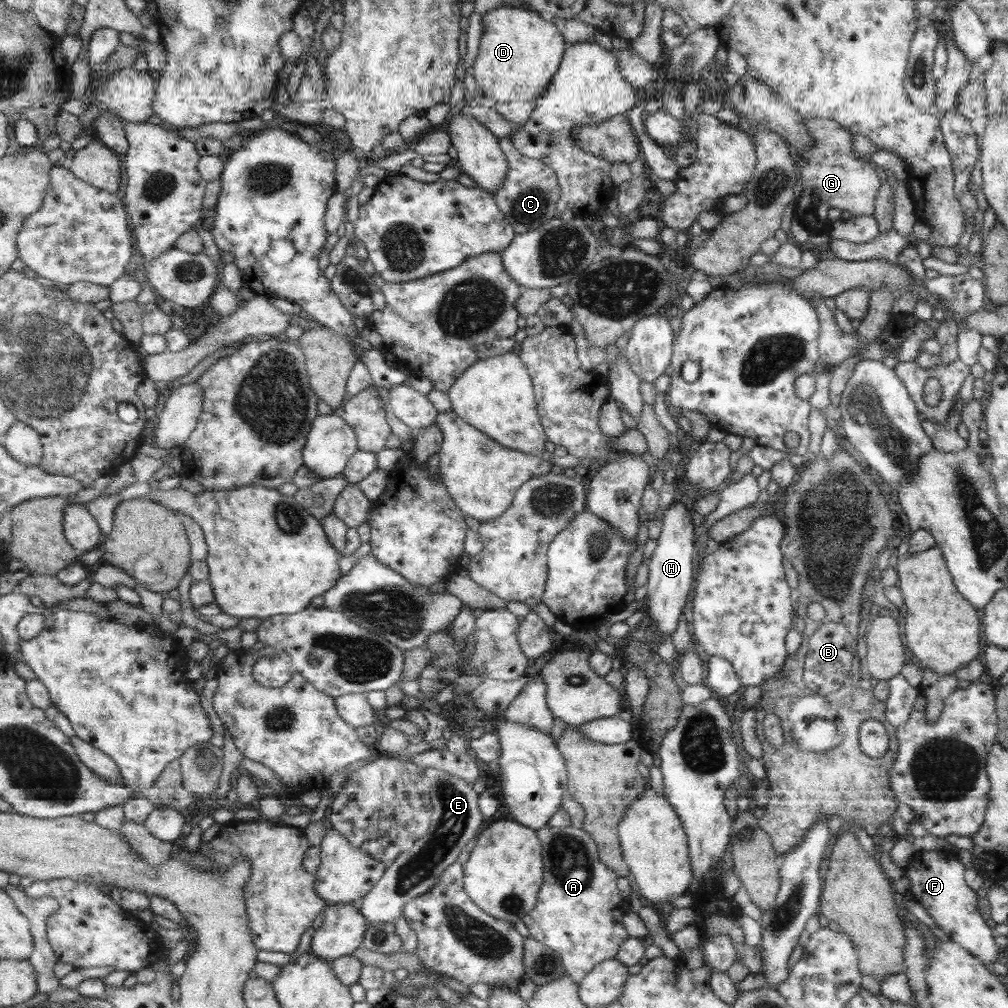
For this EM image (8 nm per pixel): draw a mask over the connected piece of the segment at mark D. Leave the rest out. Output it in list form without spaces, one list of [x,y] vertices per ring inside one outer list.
[[[507,8],[489,10],[484,14],[485,34],[475,60],[475,78],[483,94],[499,100],[537,100],[557,74],[567,44],[553,22],[535,10]]]

